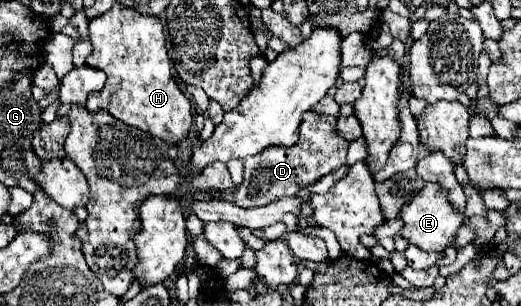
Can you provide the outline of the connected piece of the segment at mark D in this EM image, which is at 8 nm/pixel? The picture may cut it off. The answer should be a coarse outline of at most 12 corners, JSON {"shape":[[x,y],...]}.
{"shape":[[307,111],[295,147],[245,161],[239,207],[293,197],[337,171],[335,117]]}

